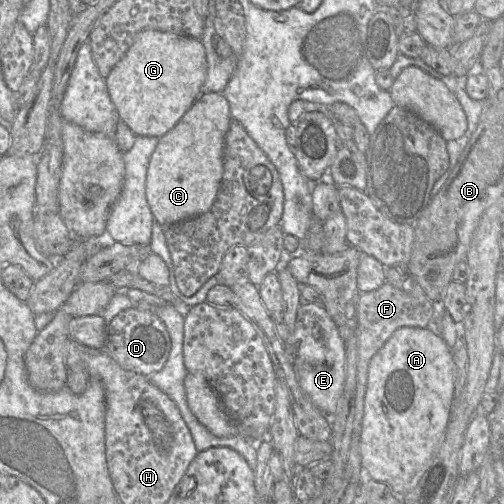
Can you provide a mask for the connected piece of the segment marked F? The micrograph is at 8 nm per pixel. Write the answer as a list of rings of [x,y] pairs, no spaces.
[[[385,282],[378,289],[361,292],[358,299],[355,332],[358,341],[358,361],[356,373],[354,435],[360,435],[364,415],[364,402],[368,381],[368,370],[371,358],[379,351],[392,334],[401,327],[427,328],[434,314],[434,303],[427,297],[419,284],[413,284],[410,291],[404,291]]]

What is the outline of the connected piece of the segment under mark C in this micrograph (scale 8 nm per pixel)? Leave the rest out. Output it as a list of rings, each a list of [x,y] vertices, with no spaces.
[[[204,93],[179,122],[159,138],[148,167],[146,196],[153,217],[161,226],[168,227],[204,214],[213,205],[223,177],[225,136],[230,121],[225,96]]]

